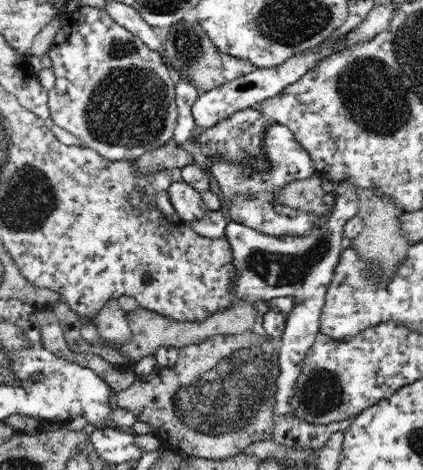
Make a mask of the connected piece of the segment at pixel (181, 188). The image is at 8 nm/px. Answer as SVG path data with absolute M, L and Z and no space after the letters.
M186 181L173 182L167 188L167 195L180 218L189 223L202 218L208 211L201 193Z

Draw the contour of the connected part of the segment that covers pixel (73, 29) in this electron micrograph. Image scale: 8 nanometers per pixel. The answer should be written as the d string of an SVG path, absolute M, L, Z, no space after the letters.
M80 5L72 12L65 12L62 15L62 25L57 31L54 41L47 52L50 59L53 60L53 73L55 74L54 88L48 92L50 117L53 124L71 132L77 136L86 148L95 150L103 159L108 162L117 163L120 160L135 161L146 152L156 150L168 143L173 138L174 129L178 120L178 107L175 101L176 79L169 70L165 58L158 52L151 49L149 45L144 44L140 38L130 32L128 29L119 25L105 9L99 9L93 6Z

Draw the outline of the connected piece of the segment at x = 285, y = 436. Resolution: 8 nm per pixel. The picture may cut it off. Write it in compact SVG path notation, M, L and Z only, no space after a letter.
M318 179L323 193L334 195L333 211L325 220L310 229L306 234L298 236L270 236L262 231L246 225L228 222L224 236L233 248L234 264L240 278L236 280L238 300L254 301L274 300L287 297L296 301L294 308L287 314L268 311L264 314L263 326L266 334L280 340L280 349L276 355L275 404L273 408L272 442L288 449L302 451L320 451L336 432L344 432L350 426L351 419L330 424L308 424L292 414L291 398L295 381L302 372L302 362L317 334L321 331L321 313L326 301L326 292L332 282L336 264L340 260L345 246L344 224L359 212L358 190L353 182L338 183Z

